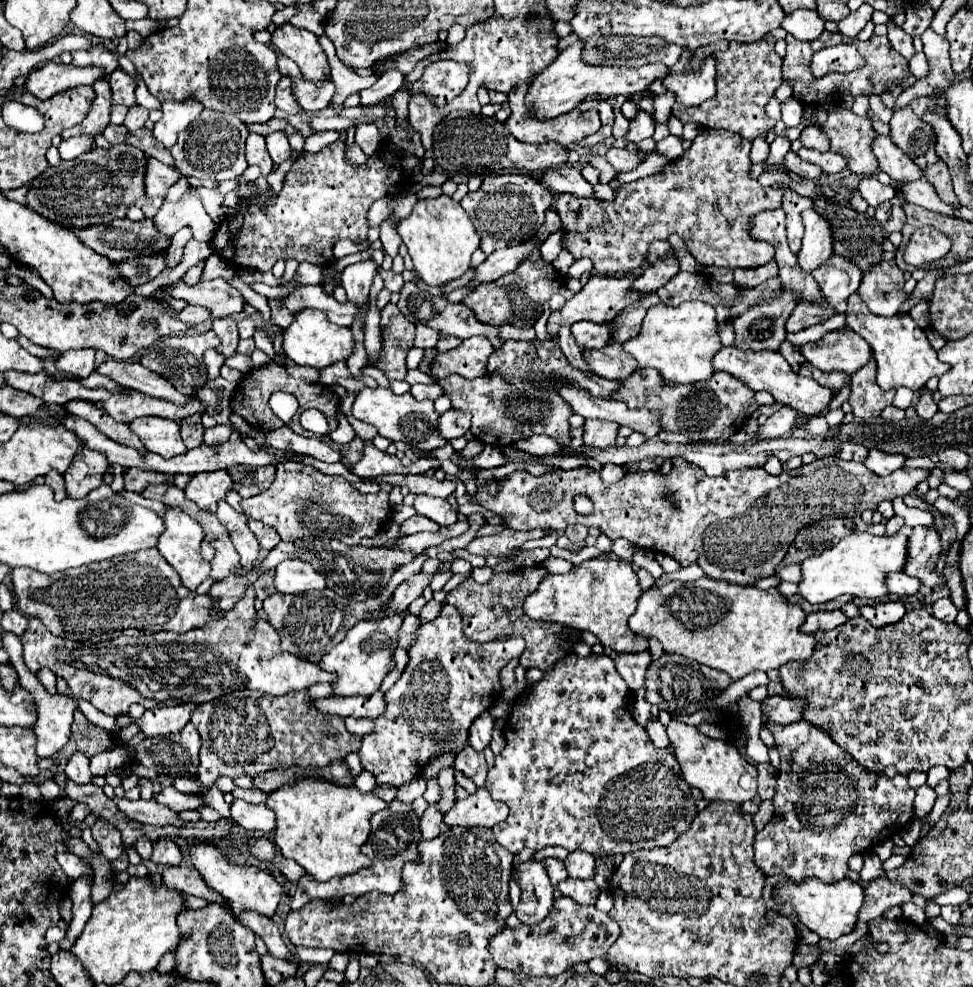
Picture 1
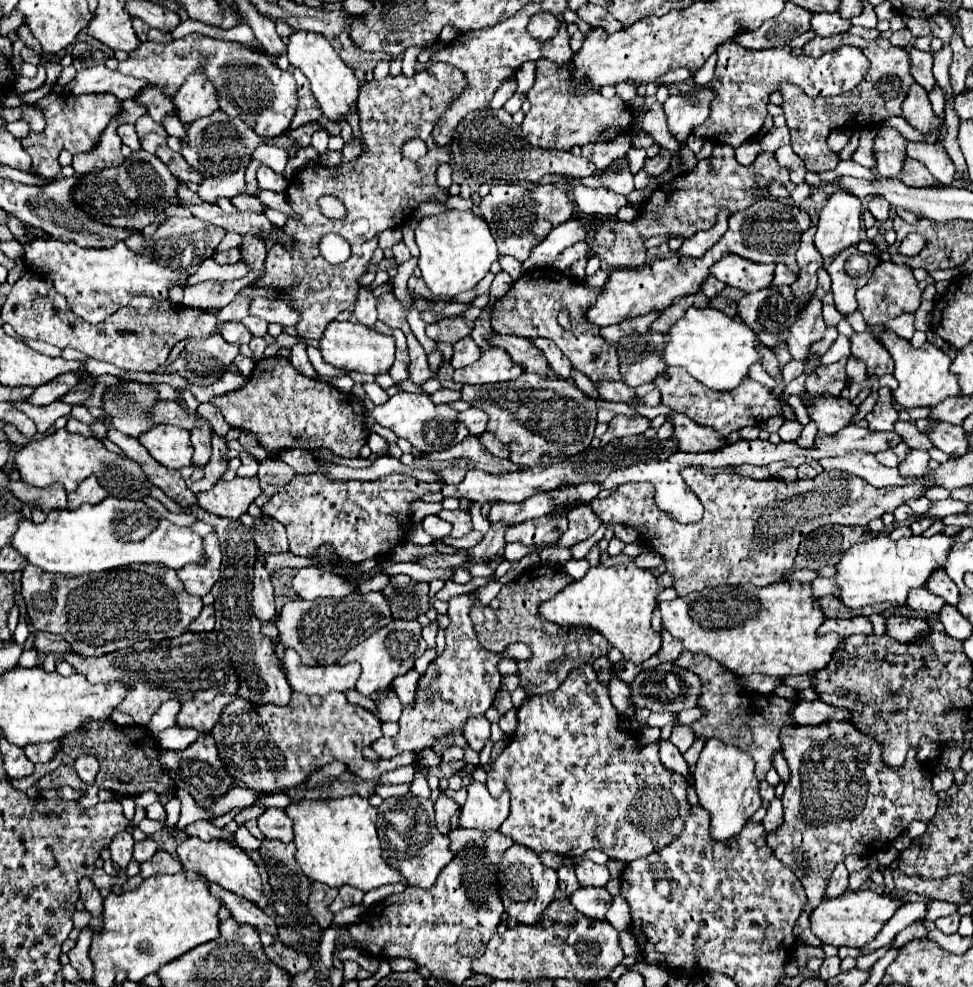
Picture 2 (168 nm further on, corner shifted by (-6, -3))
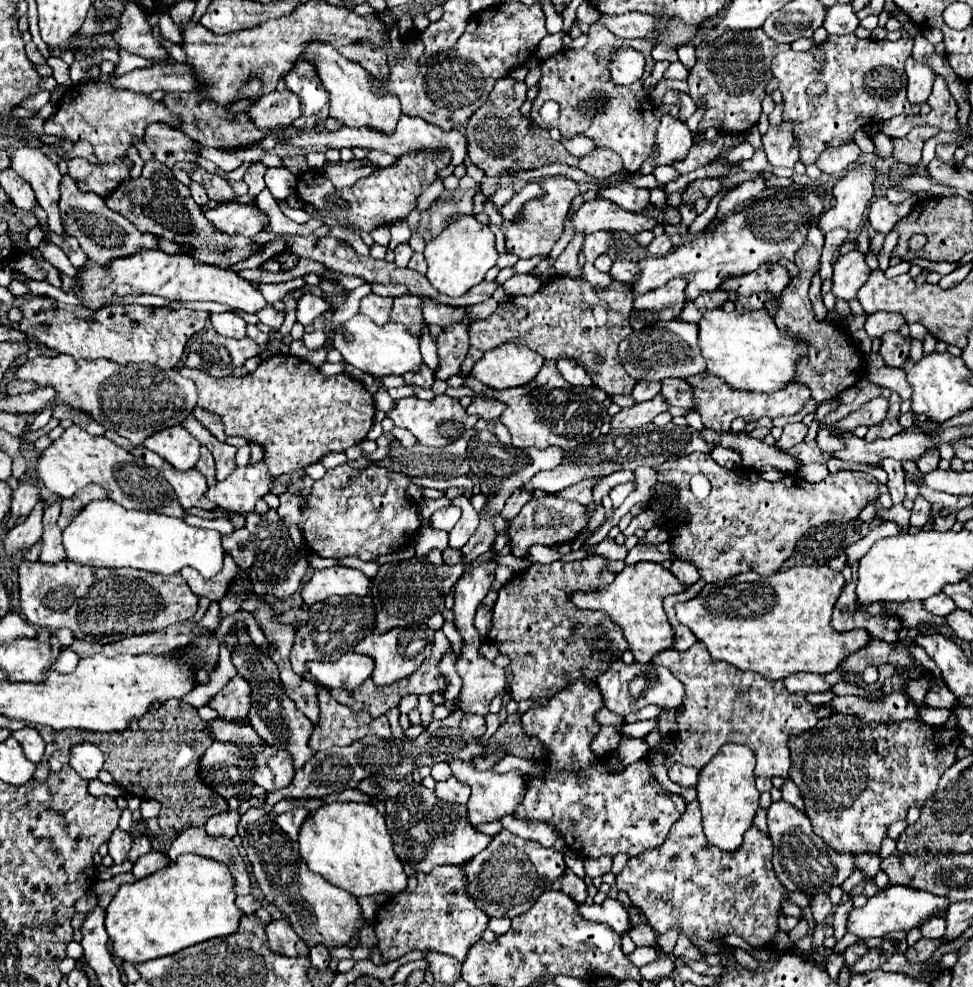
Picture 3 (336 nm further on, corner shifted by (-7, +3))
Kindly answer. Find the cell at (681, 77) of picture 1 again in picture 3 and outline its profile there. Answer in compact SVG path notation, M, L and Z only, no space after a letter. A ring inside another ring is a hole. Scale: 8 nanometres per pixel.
M663 116L655 134L655 146L657 146L655 166L671 166L675 162L681 162L683 156L687 156L689 148L693 146L687 124Z

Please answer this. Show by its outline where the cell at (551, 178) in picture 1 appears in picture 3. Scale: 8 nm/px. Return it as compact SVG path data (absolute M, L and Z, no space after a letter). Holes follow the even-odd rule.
M619 184L607 190L599 192L601 198L607 198L611 202L615 202L617 206L621 206L623 210L631 210L631 212L641 212L645 210L651 202L649 202L649 188L639 188L633 184Z

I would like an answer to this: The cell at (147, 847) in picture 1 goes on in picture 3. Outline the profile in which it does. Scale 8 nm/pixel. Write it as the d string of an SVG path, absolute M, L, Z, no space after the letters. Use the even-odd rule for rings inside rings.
M137 836L135 840L133 840L133 848L129 850L129 854L127 854L127 860L131 860L131 862L137 862L143 854L147 854L147 852L151 852L151 842L149 842L149 838L147 836Z

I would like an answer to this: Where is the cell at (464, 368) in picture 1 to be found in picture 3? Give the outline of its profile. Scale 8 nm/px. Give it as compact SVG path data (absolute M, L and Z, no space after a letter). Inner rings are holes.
M507 342L485 352L475 364L471 376L495 390L519 388L535 380L543 362L545 358L527 346L515 346Z

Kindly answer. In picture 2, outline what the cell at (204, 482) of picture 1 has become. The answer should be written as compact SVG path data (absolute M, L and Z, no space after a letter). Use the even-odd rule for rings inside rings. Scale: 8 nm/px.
M236 476L230 482L226 480L216 482L216 486L196 494L196 498L198 498L198 506L204 508L206 512L212 512L222 518L238 520L254 502L254 498L260 496L260 492L262 490L258 486L258 478Z

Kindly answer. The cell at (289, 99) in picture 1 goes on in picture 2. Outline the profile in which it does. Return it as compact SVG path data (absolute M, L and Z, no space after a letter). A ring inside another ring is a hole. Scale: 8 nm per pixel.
M292 66L288 70L294 76L294 80L298 82L298 112L294 114L290 128L298 128L302 124L316 122L322 116L322 110L318 108L314 94L310 94L310 82L306 82L306 78L304 78L304 74L300 74L300 70L296 70Z

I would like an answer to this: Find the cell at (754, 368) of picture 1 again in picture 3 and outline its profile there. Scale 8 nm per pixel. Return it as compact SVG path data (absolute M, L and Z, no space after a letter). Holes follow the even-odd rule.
M887 398L871 400L871 402L863 404L857 412L853 412L847 418L843 418L841 422L837 422L835 428L853 432L857 426L867 426L869 428L869 426L875 426L875 424L881 424L885 420L887 408L889 408L889 400Z

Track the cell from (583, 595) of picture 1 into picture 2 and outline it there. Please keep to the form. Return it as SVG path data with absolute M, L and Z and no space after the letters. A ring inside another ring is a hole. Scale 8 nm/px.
M632 562L628 566L594 566L584 578L570 582L560 590L552 600L540 604L542 618L556 622L560 626L586 626L598 630L612 646L616 646L626 660L642 664L660 650L660 634L654 634L650 628L650 616L656 608L656 596L662 592L662 586L656 584L656 578L650 570L638 568Z

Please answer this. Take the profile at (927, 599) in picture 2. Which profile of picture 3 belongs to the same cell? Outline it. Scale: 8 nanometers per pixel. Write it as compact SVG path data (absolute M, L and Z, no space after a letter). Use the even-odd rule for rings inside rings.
M935 594L933 598L927 598L923 604L925 604L925 610L935 616L949 616L951 612L957 610L955 602L947 598L947 594Z

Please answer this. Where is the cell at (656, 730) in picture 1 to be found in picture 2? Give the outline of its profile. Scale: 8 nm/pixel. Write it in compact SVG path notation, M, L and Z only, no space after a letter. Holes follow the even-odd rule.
M660 740L660 760L666 768L680 772L682 776L688 776L688 766L684 762L684 756L678 752L678 748L670 740Z

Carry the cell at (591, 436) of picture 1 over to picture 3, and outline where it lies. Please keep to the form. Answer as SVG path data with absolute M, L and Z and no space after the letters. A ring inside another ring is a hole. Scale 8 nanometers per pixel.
M659 394L659 396L655 396L649 402L635 404L633 408L621 410L619 414L615 414L613 420L611 420L611 428L635 428L635 426L649 424L649 422L653 422L653 418L657 414L667 412L667 408L669 408L669 404Z

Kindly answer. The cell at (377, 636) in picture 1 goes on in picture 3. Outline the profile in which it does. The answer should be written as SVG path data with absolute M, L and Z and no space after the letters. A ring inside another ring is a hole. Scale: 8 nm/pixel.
M419 626L419 628L393 628L385 634L369 634L363 642L355 646L355 652L367 654L375 660L371 680L377 686L387 686L413 674L419 668L419 664L423 664L423 660L431 656L431 648L433 648L433 630Z

